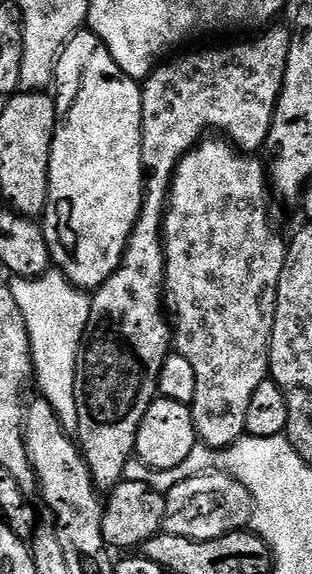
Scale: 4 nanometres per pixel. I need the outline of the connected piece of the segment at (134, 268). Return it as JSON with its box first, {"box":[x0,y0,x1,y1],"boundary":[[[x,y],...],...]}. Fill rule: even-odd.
{"box":[78,23,292,491],"boundary":[[[276,23],[256,36],[260,35],[261,37],[244,41],[241,45],[224,45],[221,49],[200,49],[197,53],[173,56],[157,65],[142,82],[142,163],[146,178],[144,208],[140,211],[124,257],[114,275],[110,275],[110,279],[106,279],[106,283],[102,283],[99,289],[91,294],[92,306],[86,344],[78,365],[78,448],[84,455],[97,490],[111,491],[125,480],[124,469],[129,461],[133,460],[142,415],[146,415],[146,411],[158,396],[163,365],[174,349],[174,330],[166,316],[164,304],[164,246],[161,225],[176,165],[195,145],[200,144],[205,135],[211,134],[208,133],[211,129],[217,129],[220,132],[217,134],[223,135],[235,148],[249,155],[259,154],[268,144],[272,117],[276,114],[276,104],[284,86],[292,33],[284,30],[280,23]]]}

